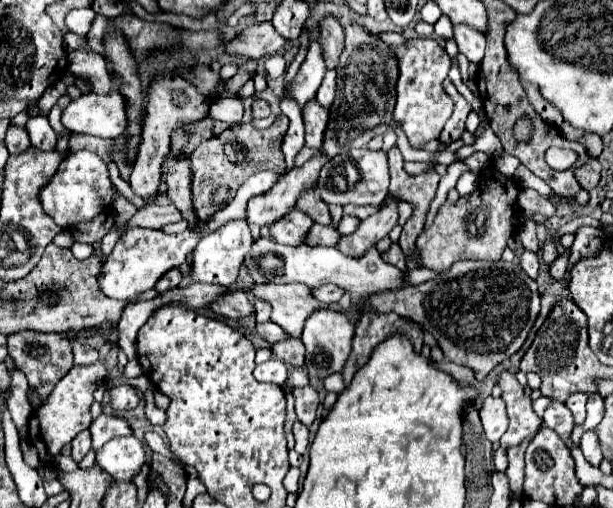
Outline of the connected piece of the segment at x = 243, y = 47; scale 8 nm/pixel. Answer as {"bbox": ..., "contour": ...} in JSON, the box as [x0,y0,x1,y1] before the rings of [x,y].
{"bbox":[228,23,286,59],"contour":[[[272,23],[252,25],[242,31],[238,39],[228,45],[230,55],[246,55],[250,59],[270,57],[286,45],[286,39],[274,29]]]}

